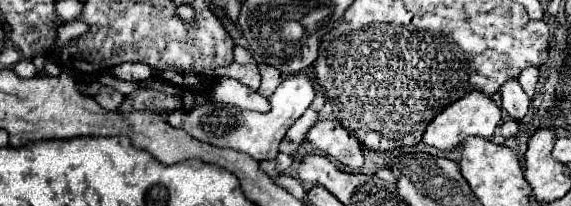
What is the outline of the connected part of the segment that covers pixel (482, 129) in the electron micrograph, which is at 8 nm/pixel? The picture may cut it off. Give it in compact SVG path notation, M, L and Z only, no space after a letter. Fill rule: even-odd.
M471 90L463 98L449 104L441 114L437 114L429 122L429 126L427 126L425 134L423 134L423 142L427 146L435 146L439 150L453 150L467 136L491 138L493 132L495 132L495 126L499 124L499 120L501 120L501 108L495 104L495 100L491 96L485 96L485 94L477 92L477 90Z

